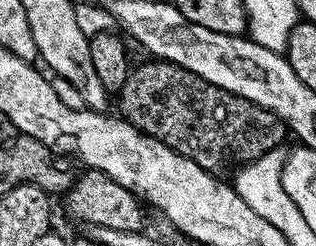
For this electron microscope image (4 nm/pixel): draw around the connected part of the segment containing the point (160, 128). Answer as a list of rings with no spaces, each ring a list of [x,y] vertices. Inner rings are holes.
[[[148,59],[145,65],[131,70],[126,83],[120,88],[119,112],[124,120],[136,129],[143,129],[147,137],[166,143],[171,149],[176,149],[183,157],[194,159],[203,169],[220,171],[227,165],[239,167],[247,162],[266,155],[271,149],[281,148],[284,137],[289,136],[288,127],[284,121],[274,115],[274,111],[258,107],[250,103],[250,99],[242,99],[230,91],[222,91],[222,87],[214,87],[206,79],[186,71],[169,61]]]

